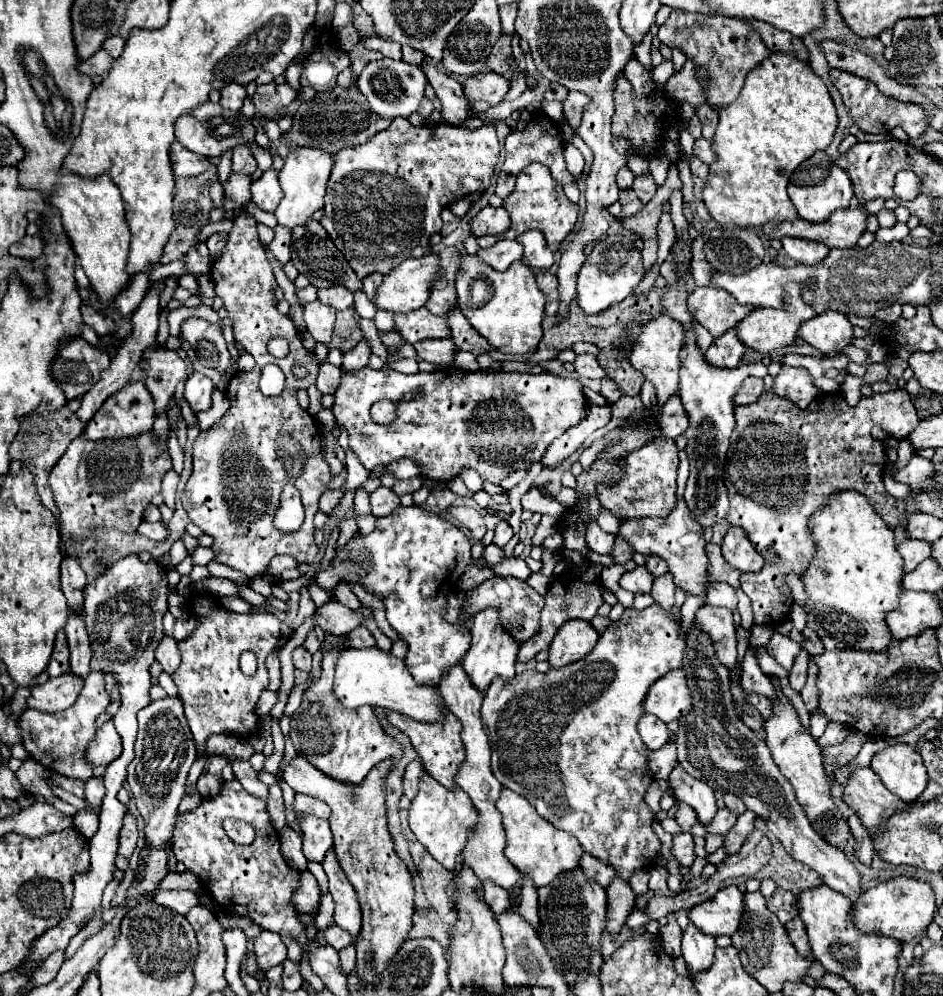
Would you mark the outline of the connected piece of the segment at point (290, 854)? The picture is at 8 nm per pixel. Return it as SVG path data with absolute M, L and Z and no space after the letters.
M285 826L283 830L281 830L281 854L283 854L283 858L285 858L285 862L291 866L291 868L295 868L295 870L299 870L299 872L303 872L305 868L307 868L307 858L303 856L303 850L301 850L301 838L297 836L297 834L293 834L291 832L291 826Z

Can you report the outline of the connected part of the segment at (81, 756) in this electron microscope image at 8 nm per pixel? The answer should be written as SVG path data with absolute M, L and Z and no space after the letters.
M91 670L89 680L85 680L85 686L77 698L77 702L67 708L65 712L59 714L43 714L37 710L25 710L19 716L19 728L21 728L21 738L23 746L29 752L33 760L43 764L45 768L59 772L69 778L79 778L79 780L89 780L93 776L93 766L85 762L85 748L95 736L95 720L105 708L109 706L111 698L105 690L105 680L103 672Z

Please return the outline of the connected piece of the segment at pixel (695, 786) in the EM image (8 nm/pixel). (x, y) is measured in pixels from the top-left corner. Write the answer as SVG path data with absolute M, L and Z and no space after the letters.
M679 764L669 774L669 784L675 790L675 798L689 804L697 812L701 824L709 824L713 820L713 816L717 814L717 806L715 794L707 784L701 784L701 780L689 776Z

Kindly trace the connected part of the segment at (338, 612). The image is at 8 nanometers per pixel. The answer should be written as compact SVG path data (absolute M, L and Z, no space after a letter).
M327 602L325 606L319 608L319 618L317 618L317 626L323 628L329 634L341 636L341 634L349 634L353 632L357 626L363 624L363 620L373 618L373 608L371 606L359 606L357 610L351 610L347 606L343 606L341 602Z

